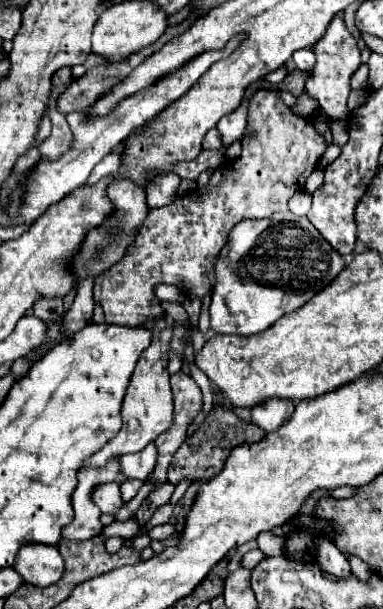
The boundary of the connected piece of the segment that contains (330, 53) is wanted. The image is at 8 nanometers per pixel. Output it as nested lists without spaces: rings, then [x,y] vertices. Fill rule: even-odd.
[[[334,16],[330,22],[326,34],[314,44],[314,54],[316,54],[316,66],[312,68],[312,76],[306,82],[306,90],[310,96],[314,96],[320,104],[320,110],[330,118],[330,120],[346,120],[350,110],[346,106],[348,94],[350,94],[350,76],[358,70],[360,66],[360,50],[356,46],[356,40],[344,26],[344,20],[340,16]]]

